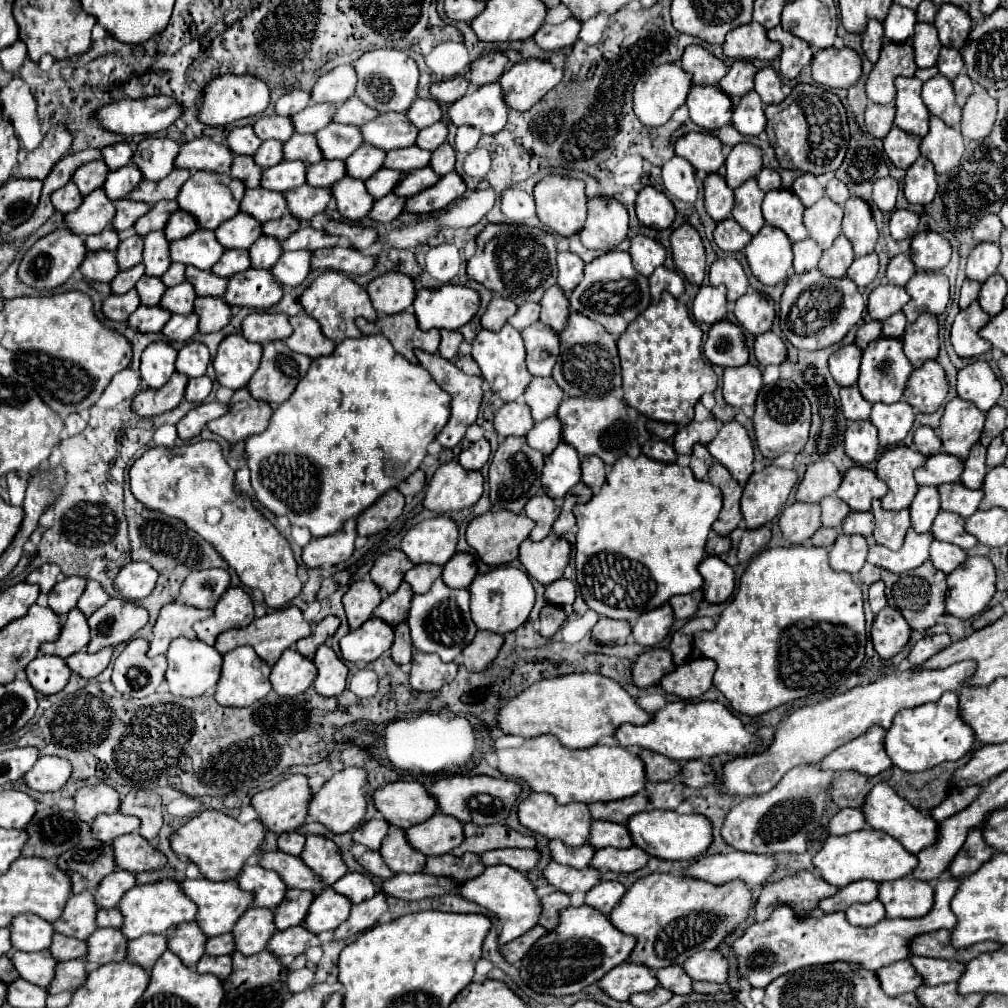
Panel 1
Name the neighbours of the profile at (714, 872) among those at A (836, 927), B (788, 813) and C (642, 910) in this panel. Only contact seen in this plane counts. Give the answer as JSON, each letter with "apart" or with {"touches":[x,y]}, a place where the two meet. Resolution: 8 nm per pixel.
{"A":"apart","B":{"touches":[752,852]},"C":{"touches":[718,884]}}

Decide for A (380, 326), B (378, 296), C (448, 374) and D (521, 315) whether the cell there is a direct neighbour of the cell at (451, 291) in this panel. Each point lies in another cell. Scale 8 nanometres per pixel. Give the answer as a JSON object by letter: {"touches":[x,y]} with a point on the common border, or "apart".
{"A":{"touches":[419,327]},"B":{"touches":[413,299]},"C":"apart","D":"apart"}

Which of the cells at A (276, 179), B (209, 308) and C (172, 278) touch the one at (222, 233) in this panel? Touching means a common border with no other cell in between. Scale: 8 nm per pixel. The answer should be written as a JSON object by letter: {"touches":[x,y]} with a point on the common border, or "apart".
{"A":"apart","B":"apart","C":"apart"}

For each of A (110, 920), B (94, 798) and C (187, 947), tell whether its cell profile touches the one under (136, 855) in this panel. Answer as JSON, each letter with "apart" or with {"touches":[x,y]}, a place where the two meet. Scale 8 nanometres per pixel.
{"A":"apart","B":"apart","C":"apart"}

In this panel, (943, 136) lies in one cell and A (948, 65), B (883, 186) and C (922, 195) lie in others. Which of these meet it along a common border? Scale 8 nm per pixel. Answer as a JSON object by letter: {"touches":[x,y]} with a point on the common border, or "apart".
{"A":"apart","B":"apart","C":{"touches":[931,162]}}

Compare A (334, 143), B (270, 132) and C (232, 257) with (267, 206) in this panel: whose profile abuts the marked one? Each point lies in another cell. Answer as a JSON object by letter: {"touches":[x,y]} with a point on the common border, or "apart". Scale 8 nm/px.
{"A":"apart","B":"apart","C":"apart"}

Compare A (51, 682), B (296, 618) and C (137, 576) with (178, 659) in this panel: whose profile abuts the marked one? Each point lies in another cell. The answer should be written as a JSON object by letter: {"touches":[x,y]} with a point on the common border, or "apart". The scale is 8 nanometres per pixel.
{"A":"apart","B":{"touches":[218,650]},"C":"apart"}

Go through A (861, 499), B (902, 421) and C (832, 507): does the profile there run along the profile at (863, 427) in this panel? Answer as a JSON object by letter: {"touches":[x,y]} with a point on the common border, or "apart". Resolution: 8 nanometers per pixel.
{"A":{"touches":[862,465]},"B":{"touches":[876,431]},"C":"apart"}

